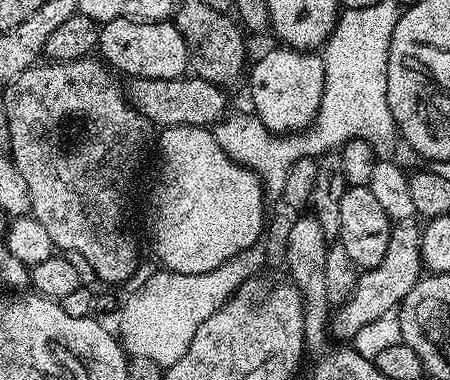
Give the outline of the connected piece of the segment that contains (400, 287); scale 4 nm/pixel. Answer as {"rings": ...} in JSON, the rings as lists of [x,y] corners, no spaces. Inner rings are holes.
{"rings":[[[397,225],[393,227],[391,241],[387,241],[387,253],[383,253],[383,261],[379,265],[362,270],[357,277],[355,293],[332,312],[331,331],[337,341],[351,341],[363,325],[375,321],[375,317],[388,315],[400,308],[401,302],[411,293],[411,289],[422,278],[421,232],[413,225]]]}

